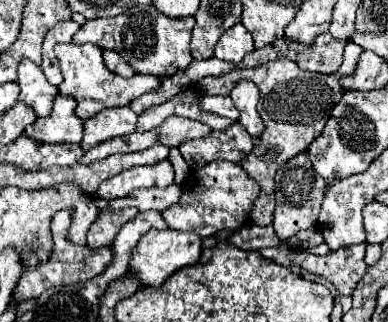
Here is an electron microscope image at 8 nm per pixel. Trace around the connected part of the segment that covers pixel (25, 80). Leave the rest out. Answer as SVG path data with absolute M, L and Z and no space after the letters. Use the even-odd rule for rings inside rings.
M23 60L19 64L19 80L17 82L21 86L19 100L23 104L27 104L29 108L33 108L39 118L49 116L59 90L57 90L57 86L47 82L43 70L39 66L35 66L33 62Z

